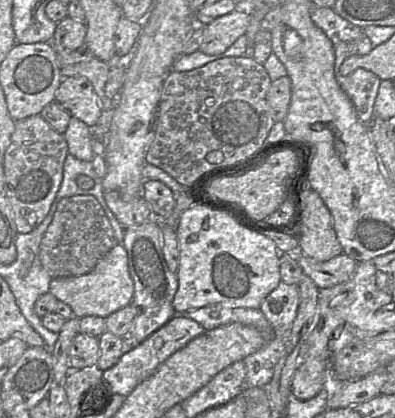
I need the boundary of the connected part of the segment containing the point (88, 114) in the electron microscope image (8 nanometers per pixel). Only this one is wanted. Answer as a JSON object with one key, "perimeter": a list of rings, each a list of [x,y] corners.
{"perimeter":[[[82,76],[64,77],[56,90],[54,101],[90,128],[97,125],[103,113],[92,83]]]}

